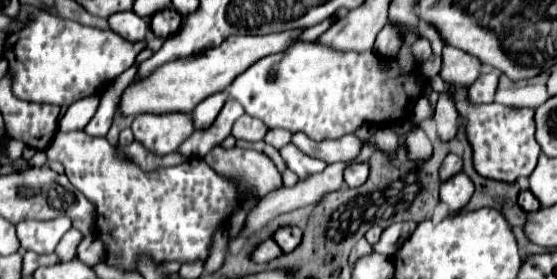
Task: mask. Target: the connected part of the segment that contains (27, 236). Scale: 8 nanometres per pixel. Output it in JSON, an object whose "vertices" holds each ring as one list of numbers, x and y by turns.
{"vertices":[[57,217,51,221,21,221,17,227,17,239,21,241,21,247,35,253,53,253,61,237,71,229,69,217]]}

